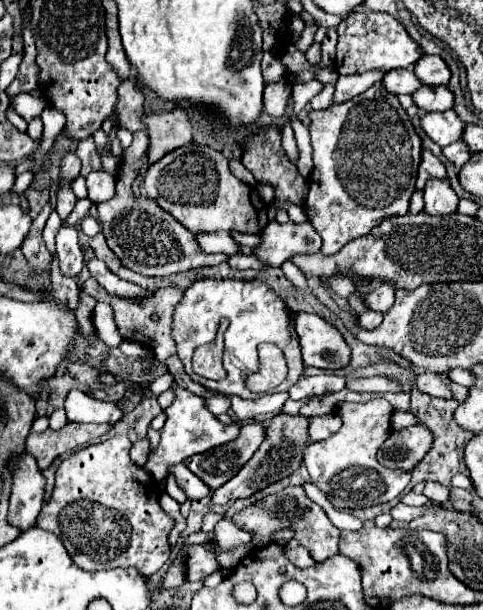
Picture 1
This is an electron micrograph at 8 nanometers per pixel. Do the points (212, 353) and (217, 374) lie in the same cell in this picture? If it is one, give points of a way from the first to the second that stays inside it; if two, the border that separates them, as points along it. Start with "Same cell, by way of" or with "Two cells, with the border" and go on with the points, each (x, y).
Same cell, by way of (217, 363)

